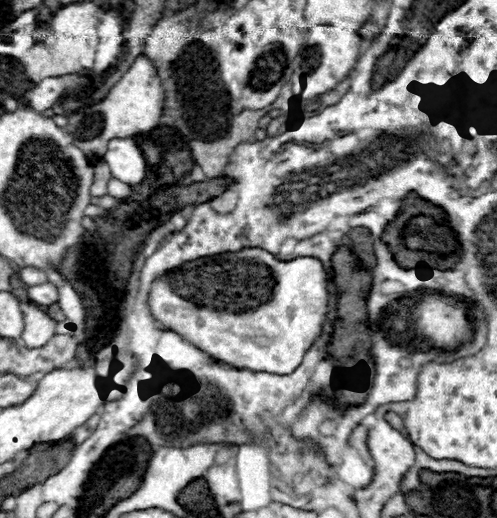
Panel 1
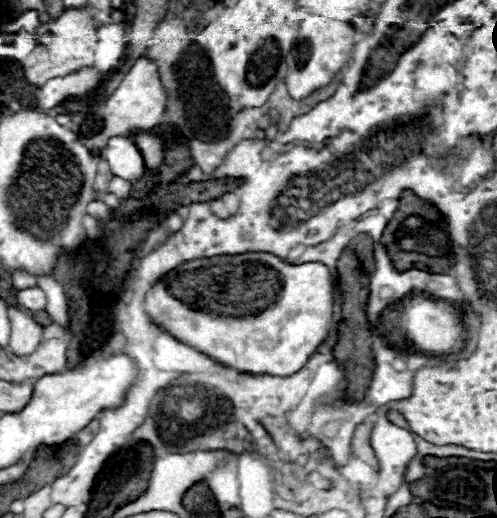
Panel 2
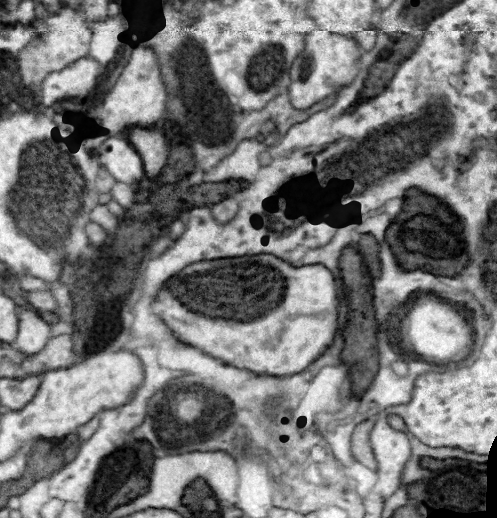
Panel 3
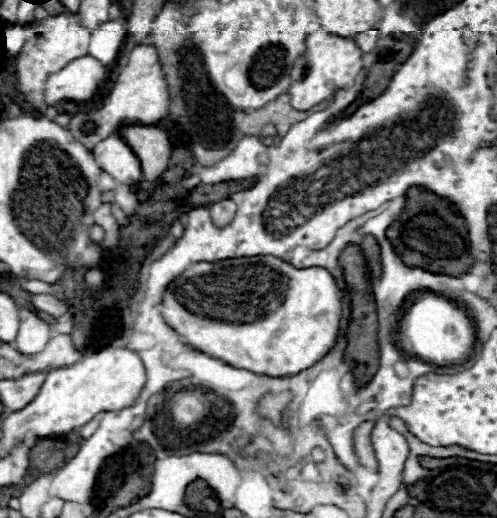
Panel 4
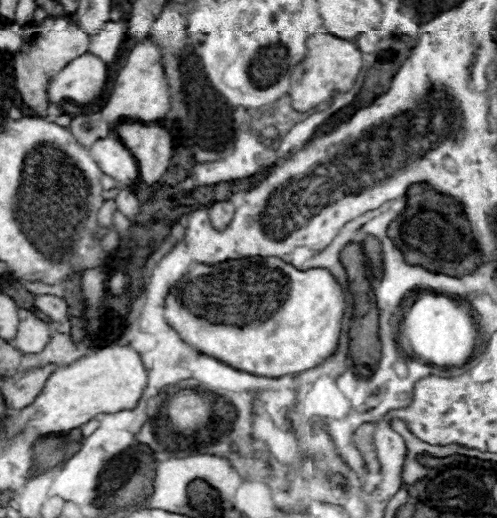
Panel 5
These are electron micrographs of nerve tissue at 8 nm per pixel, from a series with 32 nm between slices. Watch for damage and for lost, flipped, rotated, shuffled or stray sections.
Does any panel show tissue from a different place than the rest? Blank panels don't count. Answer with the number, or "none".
none

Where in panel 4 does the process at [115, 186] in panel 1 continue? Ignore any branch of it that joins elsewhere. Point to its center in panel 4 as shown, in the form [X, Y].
[125, 198]

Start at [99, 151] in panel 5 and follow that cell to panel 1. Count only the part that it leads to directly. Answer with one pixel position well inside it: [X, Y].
[128, 163]

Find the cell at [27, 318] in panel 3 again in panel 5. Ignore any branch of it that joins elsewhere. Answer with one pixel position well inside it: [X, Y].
[34, 335]

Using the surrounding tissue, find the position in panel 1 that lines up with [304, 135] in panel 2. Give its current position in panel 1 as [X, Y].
[303, 135]

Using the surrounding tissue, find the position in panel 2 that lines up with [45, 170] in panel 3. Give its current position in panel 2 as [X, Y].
[48, 166]

